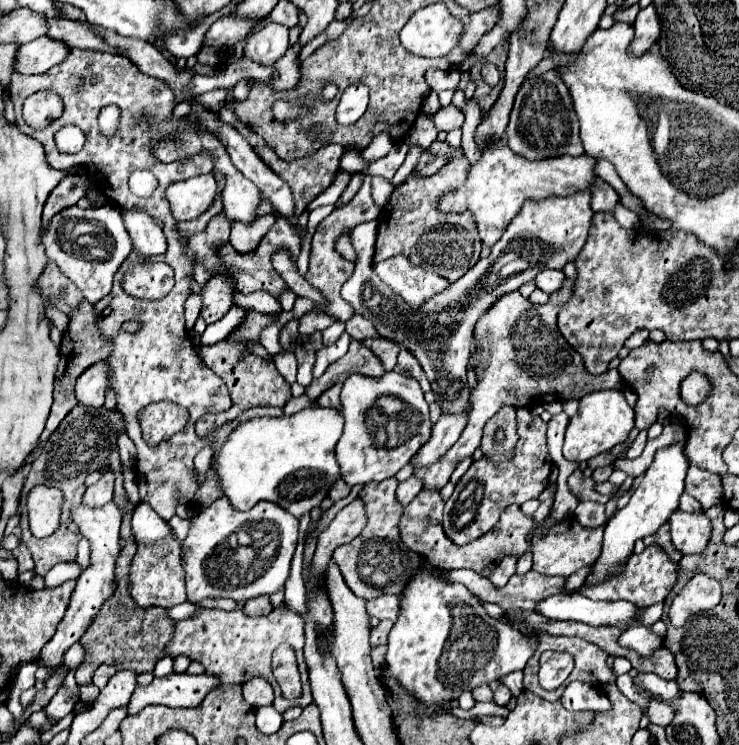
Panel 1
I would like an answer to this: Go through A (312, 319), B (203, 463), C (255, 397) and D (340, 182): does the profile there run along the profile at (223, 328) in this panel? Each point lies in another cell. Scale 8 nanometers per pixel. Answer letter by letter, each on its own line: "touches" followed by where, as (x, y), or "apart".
A: apart
B: apart
C: touches (228, 335)
D: apart

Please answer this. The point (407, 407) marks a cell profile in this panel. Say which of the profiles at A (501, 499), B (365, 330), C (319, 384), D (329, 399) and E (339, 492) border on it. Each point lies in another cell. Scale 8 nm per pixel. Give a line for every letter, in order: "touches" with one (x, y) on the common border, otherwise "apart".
A: apart
B: apart
C: touches (364, 374)
D: touches (340, 395)
E: touches (346, 482)

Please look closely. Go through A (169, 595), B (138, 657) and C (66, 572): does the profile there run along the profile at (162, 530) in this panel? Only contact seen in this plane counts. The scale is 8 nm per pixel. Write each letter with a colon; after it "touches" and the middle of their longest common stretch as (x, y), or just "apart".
A: touches (155, 543)
B: touches (131, 528)
C: apart

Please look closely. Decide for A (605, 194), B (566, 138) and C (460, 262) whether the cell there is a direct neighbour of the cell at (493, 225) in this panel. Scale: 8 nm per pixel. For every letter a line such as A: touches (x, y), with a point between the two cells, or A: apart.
A: touches (593, 184)
B: touches (539, 159)
C: touches (462, 211)

